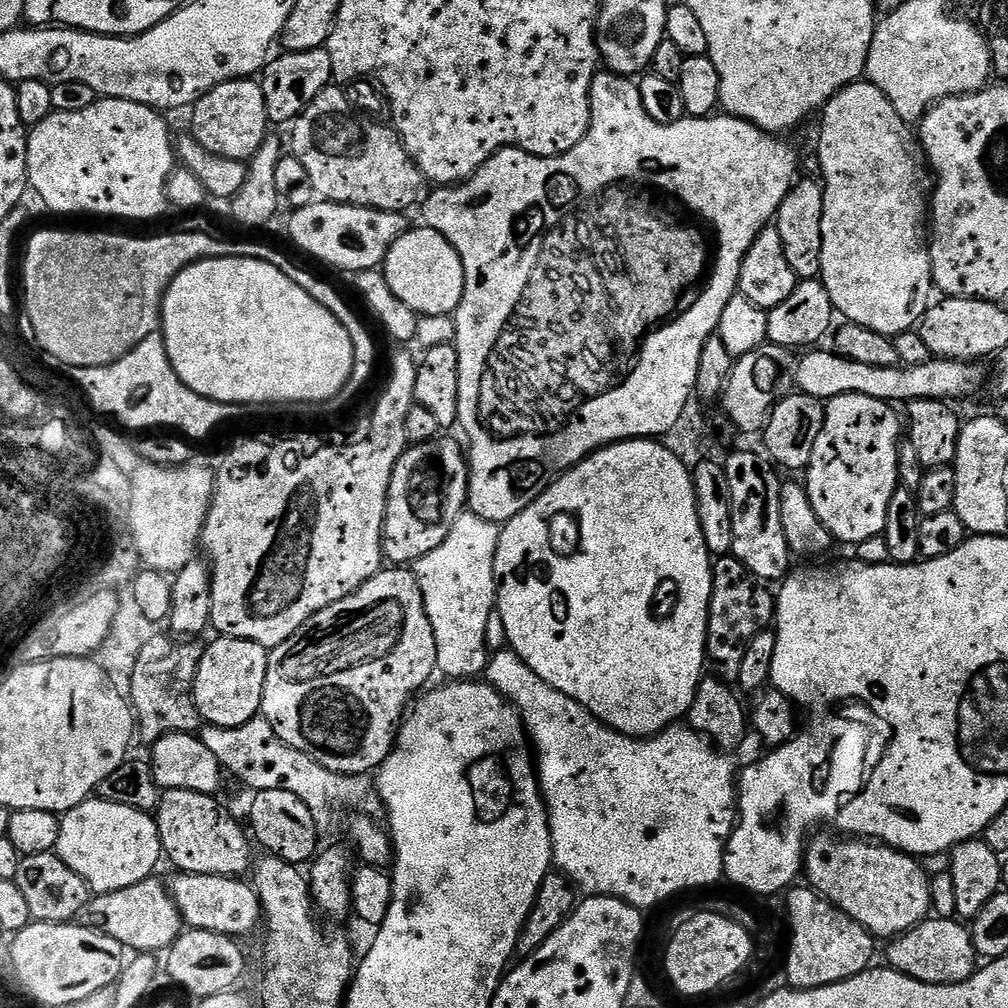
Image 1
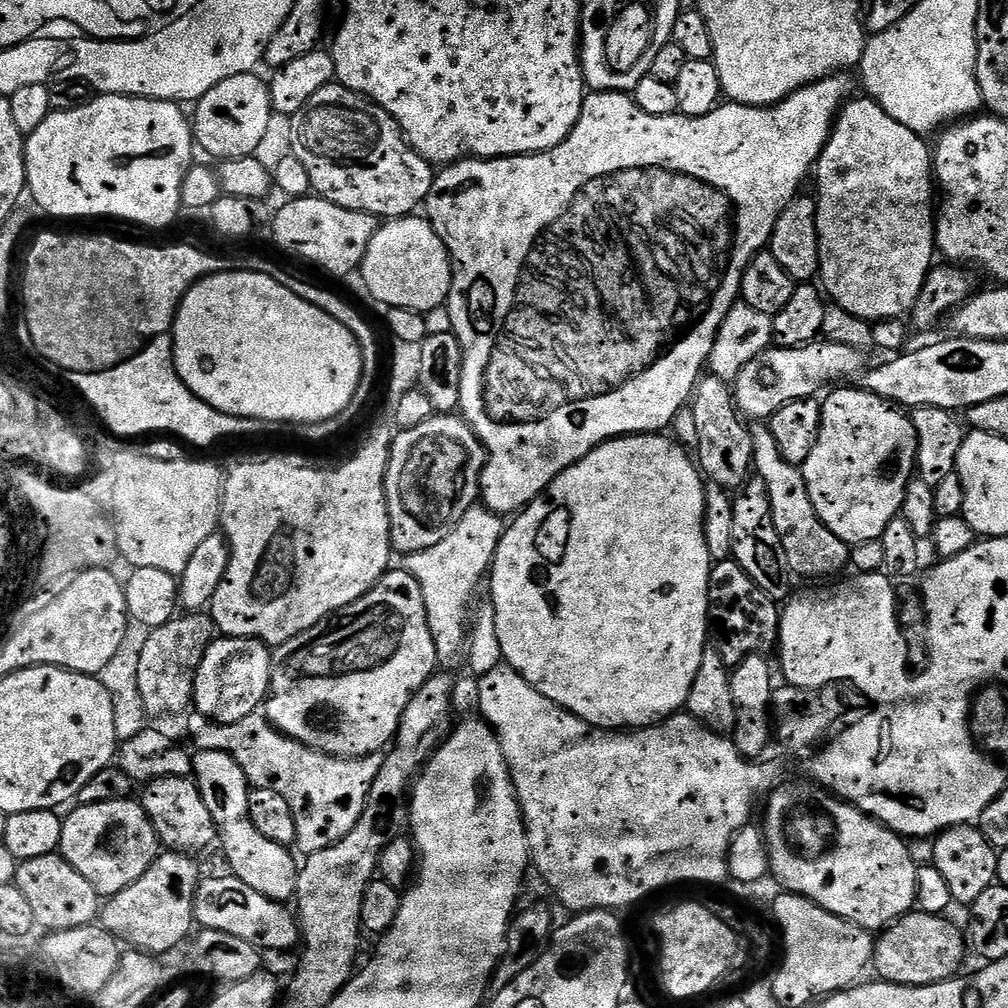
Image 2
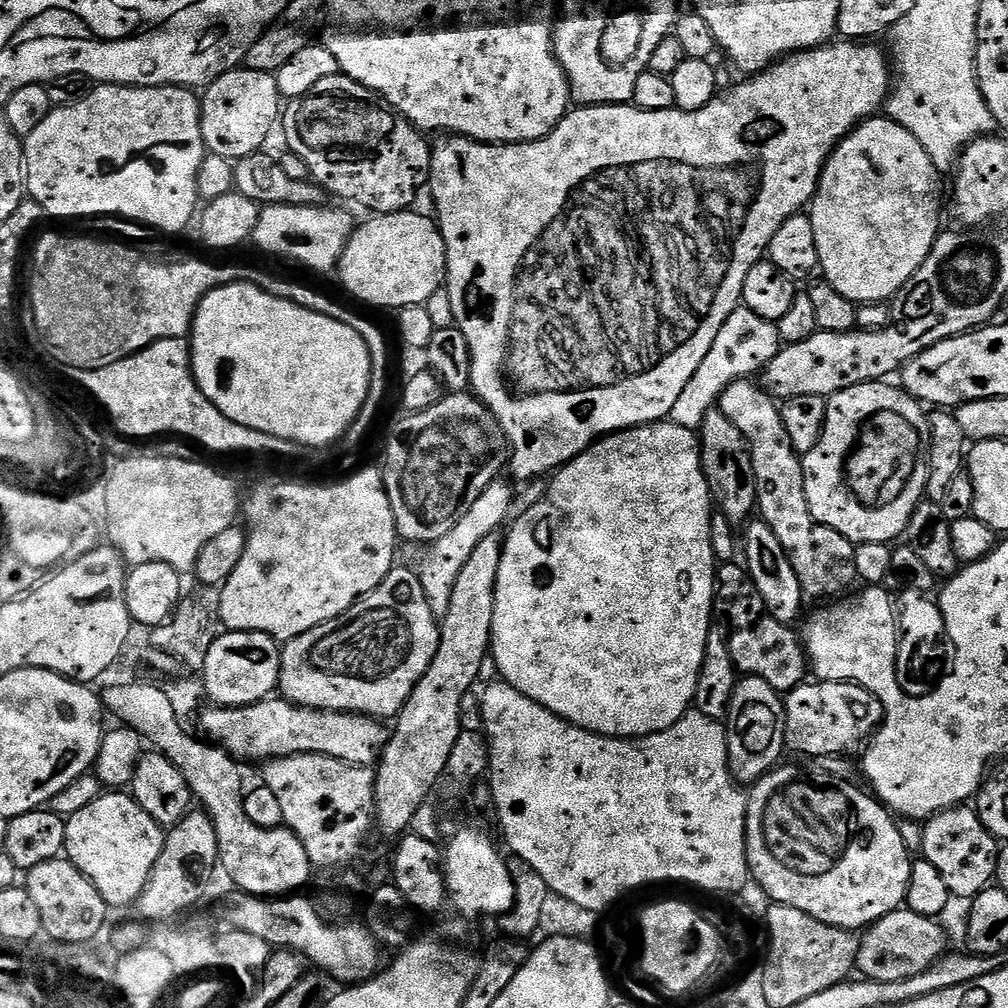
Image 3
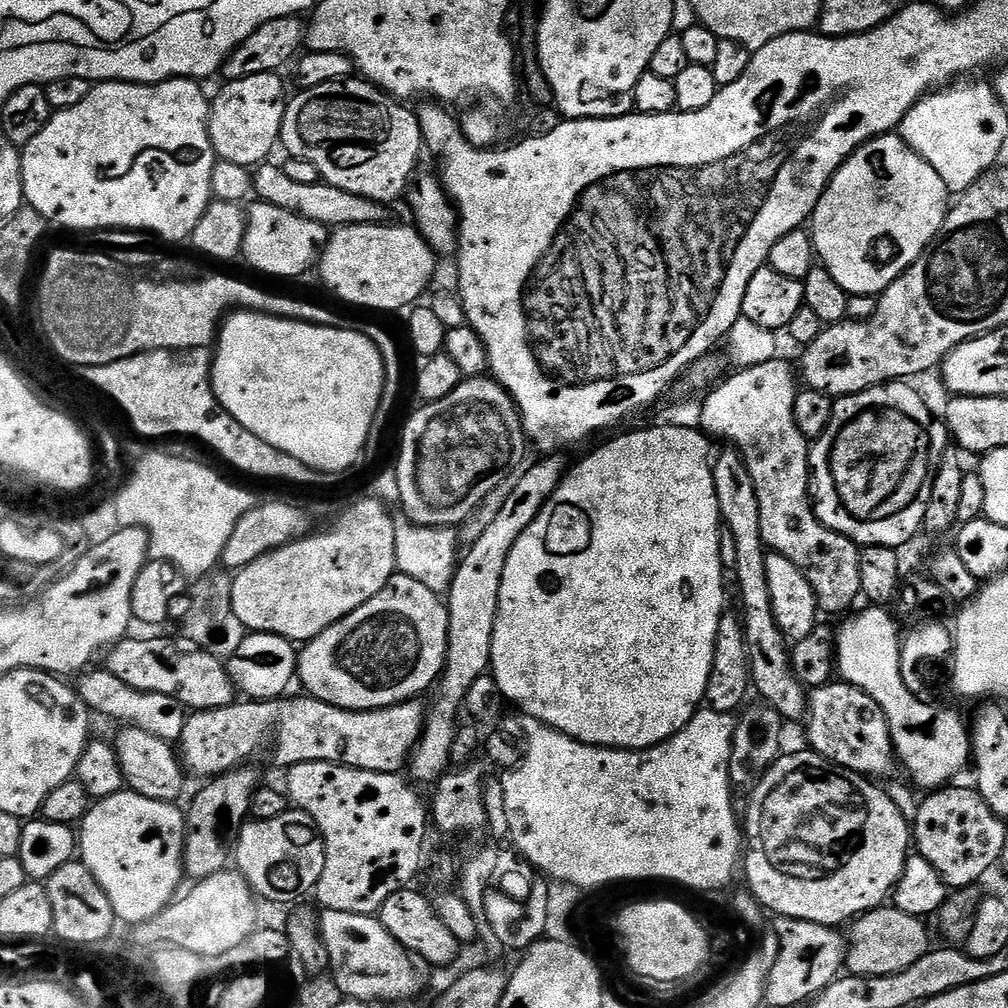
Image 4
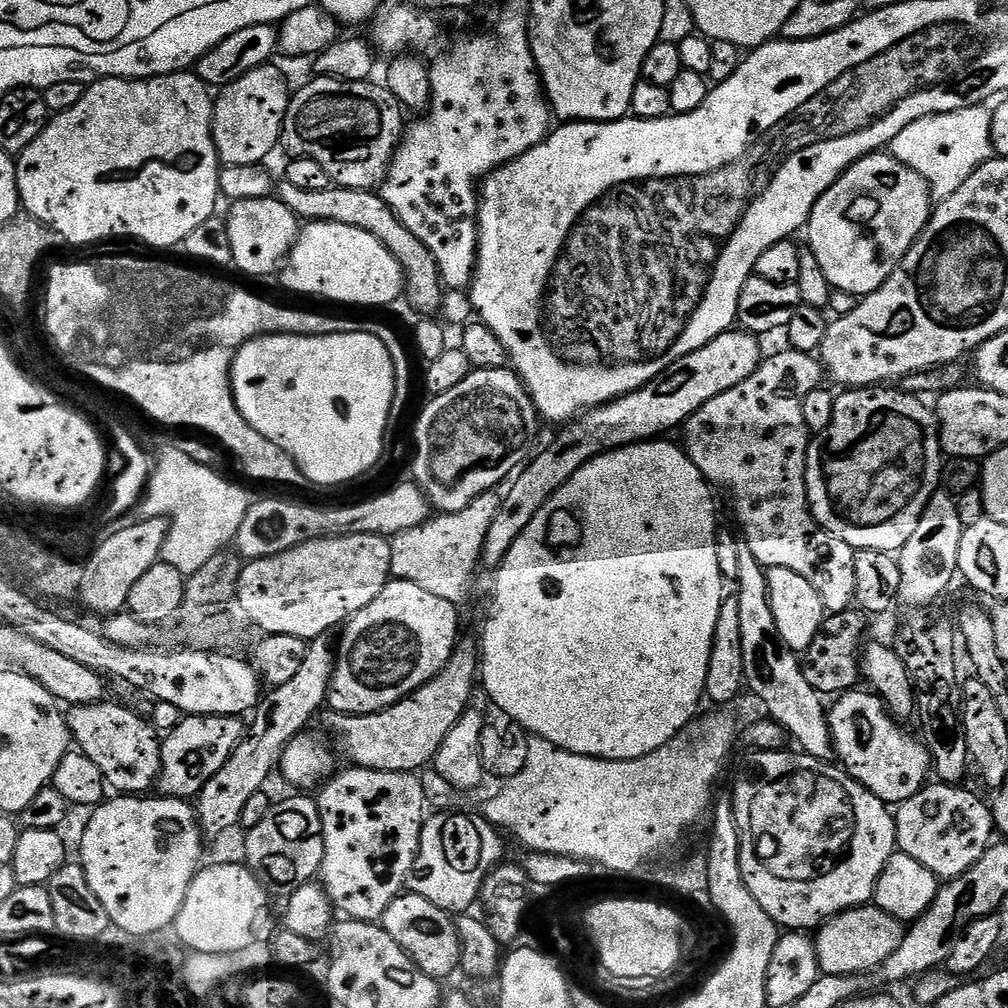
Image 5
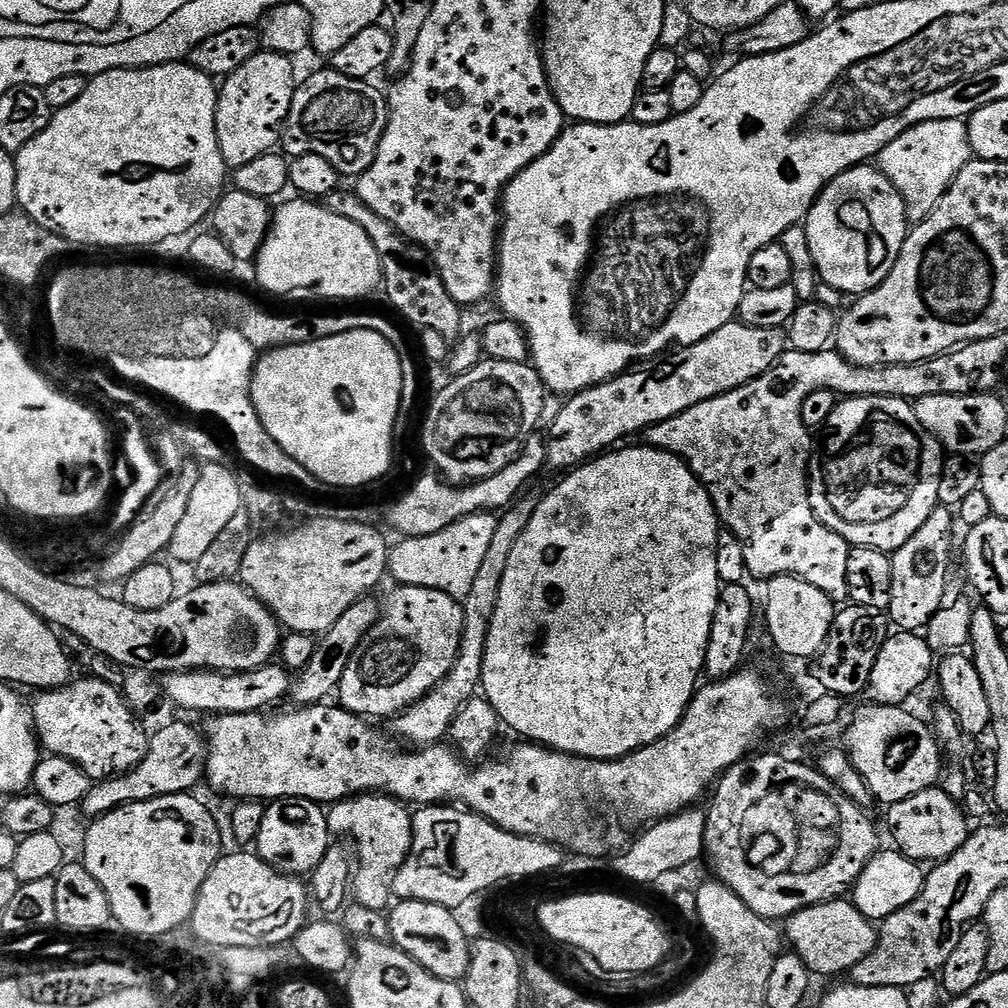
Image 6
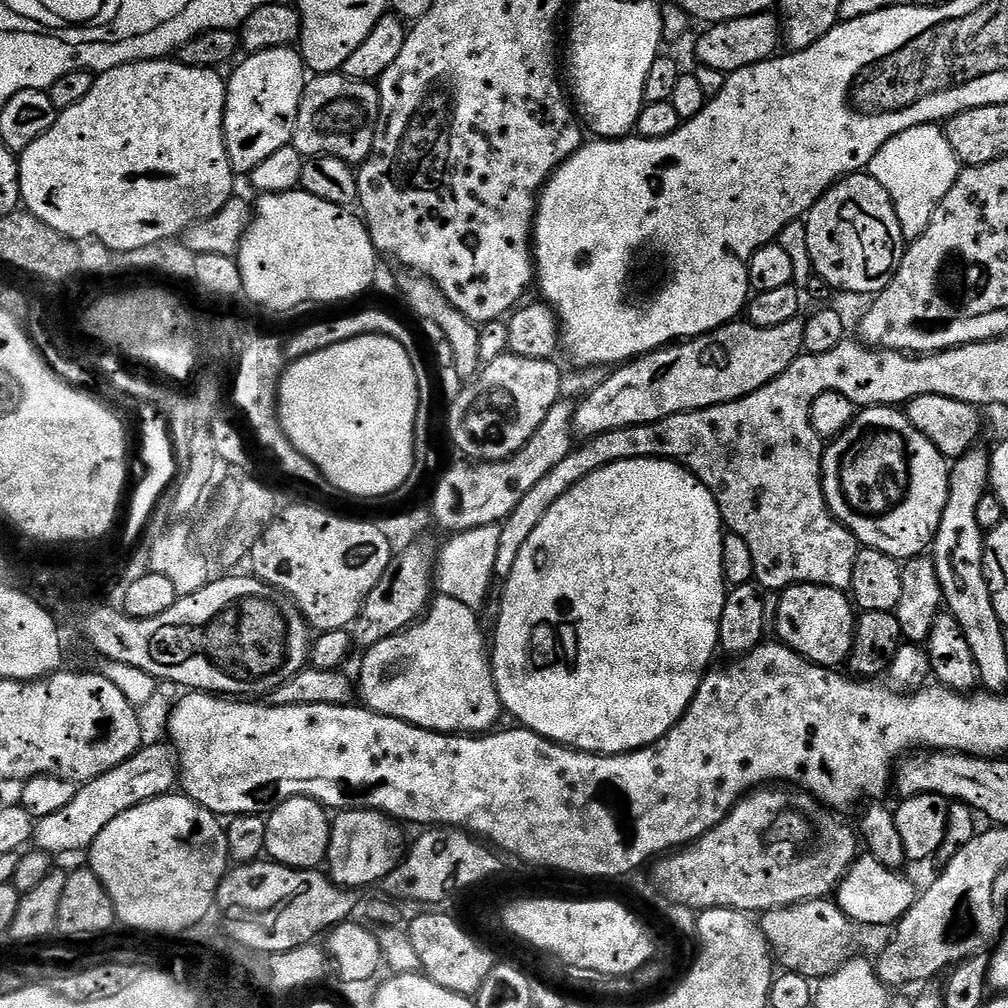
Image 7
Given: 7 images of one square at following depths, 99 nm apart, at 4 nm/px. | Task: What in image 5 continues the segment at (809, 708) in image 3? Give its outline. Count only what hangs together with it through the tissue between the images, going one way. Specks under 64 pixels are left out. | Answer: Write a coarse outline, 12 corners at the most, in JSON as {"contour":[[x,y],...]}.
{"contour":[[871,691],[827,709],[834,756],[885,804],[929,783],[924,740]]}

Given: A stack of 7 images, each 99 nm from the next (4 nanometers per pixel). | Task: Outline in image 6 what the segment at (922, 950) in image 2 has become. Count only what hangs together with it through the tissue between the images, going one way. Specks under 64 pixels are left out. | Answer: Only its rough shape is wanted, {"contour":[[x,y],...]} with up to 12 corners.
{"contour":[[848,898],[787,917],[791,951],[817,977],[851,973],[877,925]]}

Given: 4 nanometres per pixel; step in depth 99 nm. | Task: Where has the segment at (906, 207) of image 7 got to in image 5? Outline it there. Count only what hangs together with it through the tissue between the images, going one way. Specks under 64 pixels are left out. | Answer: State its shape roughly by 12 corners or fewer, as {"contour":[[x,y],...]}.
{"contour":[[981,106],[910,122],[890,154],[950,198],[993,159]]}

